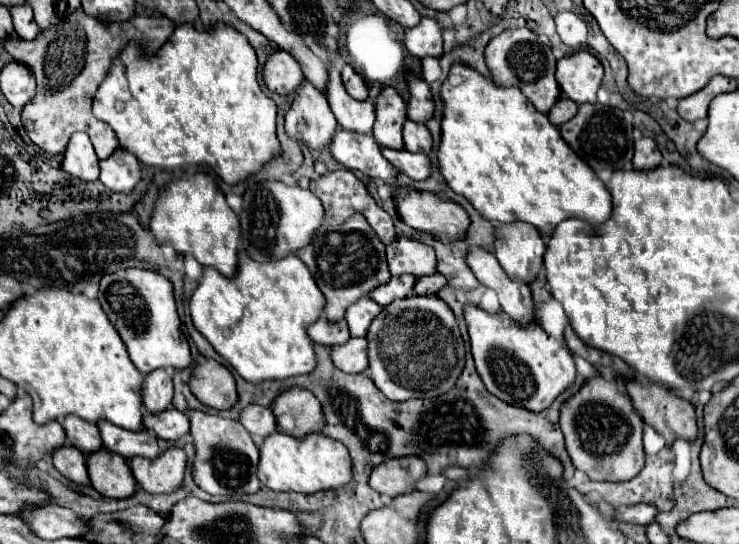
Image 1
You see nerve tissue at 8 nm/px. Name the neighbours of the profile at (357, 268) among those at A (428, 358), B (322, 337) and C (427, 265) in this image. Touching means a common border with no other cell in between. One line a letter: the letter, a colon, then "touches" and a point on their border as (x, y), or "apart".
A: touches (351, 304)
B: touches (330, 319)
C: touches (387, 261)

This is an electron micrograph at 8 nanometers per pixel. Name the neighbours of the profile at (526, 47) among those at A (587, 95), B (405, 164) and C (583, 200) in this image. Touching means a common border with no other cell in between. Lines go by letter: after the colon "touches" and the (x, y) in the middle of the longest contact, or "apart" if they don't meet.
A: touches (556, 79)
B: apart
C: touches (521, 93)

